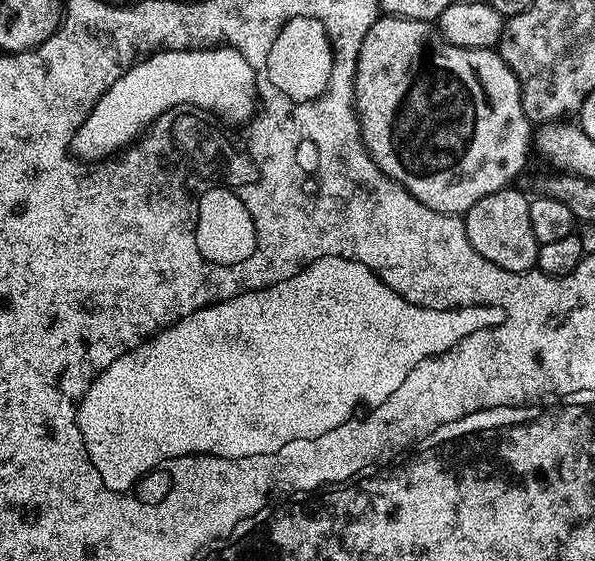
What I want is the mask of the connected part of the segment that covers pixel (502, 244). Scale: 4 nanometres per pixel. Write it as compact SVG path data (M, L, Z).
M508 185L497 193L489 193L489 197L481 197L481 201L470 207L462 220L469 245L473 245L473 249L477 249L477 253L481 253L485 261L493 261L493 265L506 271L521 273L535 267L539 256L539 242L537 237L533 237L533 224L529 221L531 199L514 191L515 189Z

